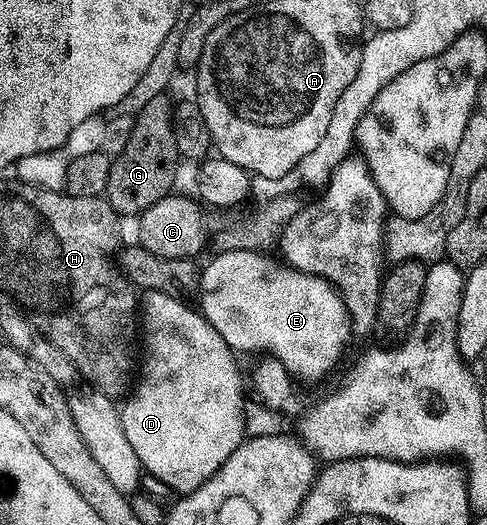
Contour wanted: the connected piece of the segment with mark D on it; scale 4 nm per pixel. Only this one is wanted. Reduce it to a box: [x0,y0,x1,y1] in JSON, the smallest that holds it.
[119,291,246,497]

